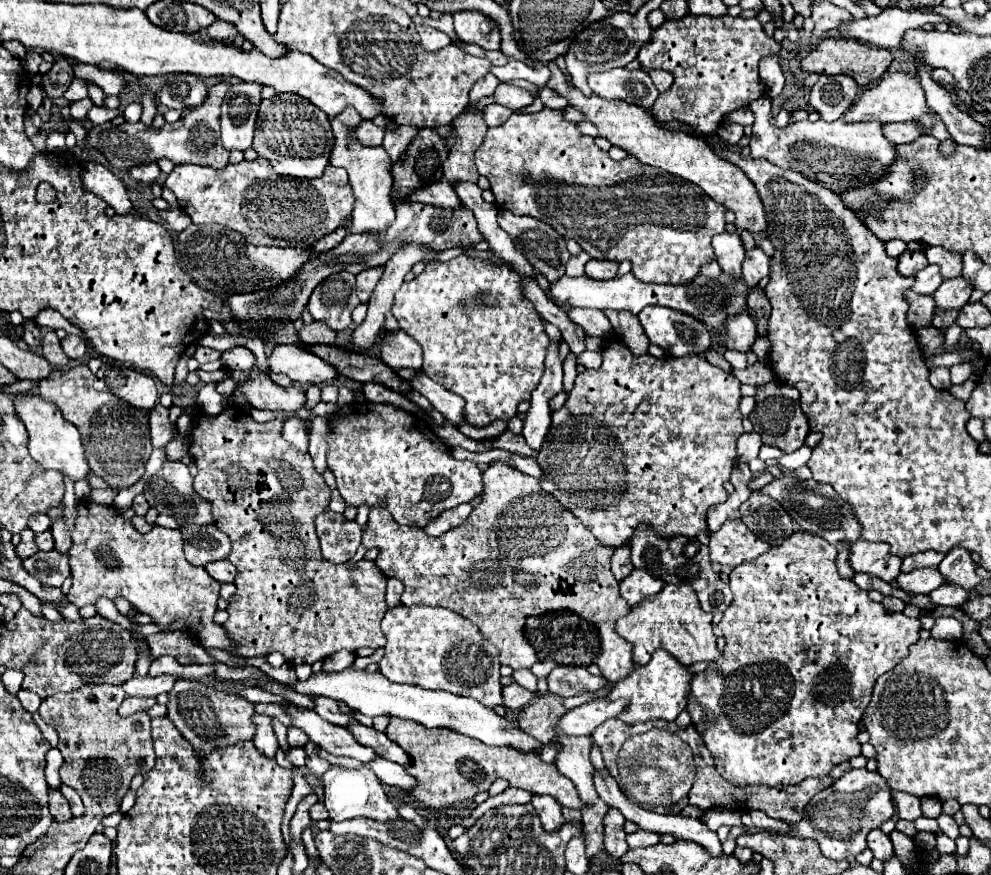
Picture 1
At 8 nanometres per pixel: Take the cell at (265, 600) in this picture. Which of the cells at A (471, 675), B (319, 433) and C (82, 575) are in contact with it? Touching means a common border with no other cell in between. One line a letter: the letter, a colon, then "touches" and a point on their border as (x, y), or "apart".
A: touches (381, 628)
B: touches (313, 464)
C: touches (229, 638)

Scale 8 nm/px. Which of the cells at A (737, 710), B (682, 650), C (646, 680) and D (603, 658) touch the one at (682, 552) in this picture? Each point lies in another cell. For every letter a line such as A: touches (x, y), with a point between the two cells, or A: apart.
A: touches (732, 597)
B: touches (695, 593)
C: apart
D: apart

